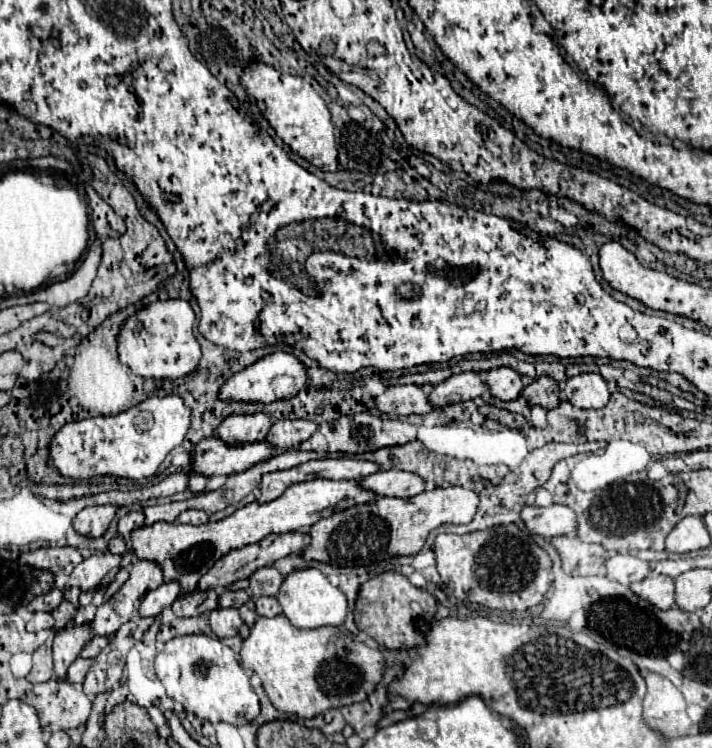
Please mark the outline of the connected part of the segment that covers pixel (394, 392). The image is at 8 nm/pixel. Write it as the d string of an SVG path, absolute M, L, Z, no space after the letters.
M389 386L381 396L375 398L381 412L389 416L409 416L409 414L429 414L433 406L427 402L427 394L421 386Z

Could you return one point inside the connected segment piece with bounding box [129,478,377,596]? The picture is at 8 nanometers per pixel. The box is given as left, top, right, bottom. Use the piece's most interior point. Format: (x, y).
(184, 552)

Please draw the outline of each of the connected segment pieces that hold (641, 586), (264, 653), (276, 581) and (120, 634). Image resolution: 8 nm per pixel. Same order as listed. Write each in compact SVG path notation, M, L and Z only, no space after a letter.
M649 574L641 582L629 586L639 598L647 600L659 610L669 610L675 604L675 582L663 574Z
M283 614L275 618L257 618L249 638L243 642L241 664L243 668L253 670L263 680L263 688L277 710L299 718L315 718L329 708L351 706L355 702L367 700L367 696L375 692L385 674L383 654L377 648L369 648L363 642L351 640L351 636L343 628L323 626L315 630L297 630Z
M263 566L255 574L249 576L249 592L251 596L275 596L279 592L279 586L283 582L283 576L273 566Z
M143 618L139 622L127 622L117 630L115 640L101 650L101 654L95 658L95 664L91 666L83 682L83 692L87 696L111 692L119 684L129 648L147 632L147 628L153 622L155 618Z

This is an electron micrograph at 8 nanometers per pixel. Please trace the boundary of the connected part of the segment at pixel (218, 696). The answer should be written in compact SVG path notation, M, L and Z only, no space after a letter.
M195 634L195 636L177 636L165 642L165 648L155 658L157 678L163 682L167 696L175 702L181 702L187 712L193 712L197 718L217 722L241 722L243 706L249 704L253 720L257 718L261 704L257 694L249 684L249 676L239 666L235 652L221 644L217 638Z

